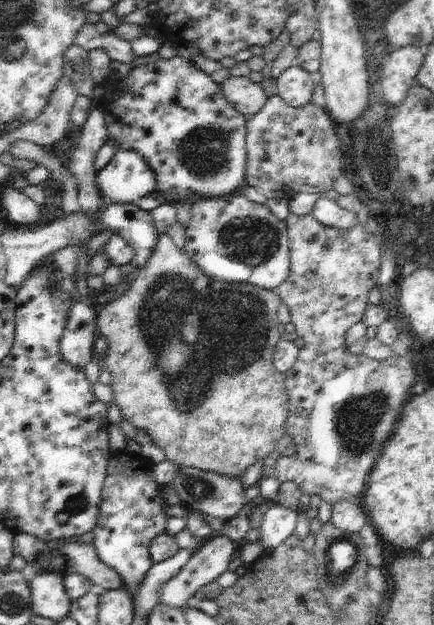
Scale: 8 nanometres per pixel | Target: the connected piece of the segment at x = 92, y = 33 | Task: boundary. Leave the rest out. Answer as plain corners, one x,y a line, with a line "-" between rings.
101,22
99,24
83,24
75,36
75,46
83,48
87,54
95,48
103,48
107,52
109,60
129,66
129,74
139,68
135,64
135,54
131,52
129,42
115,38
115,34
107,32

